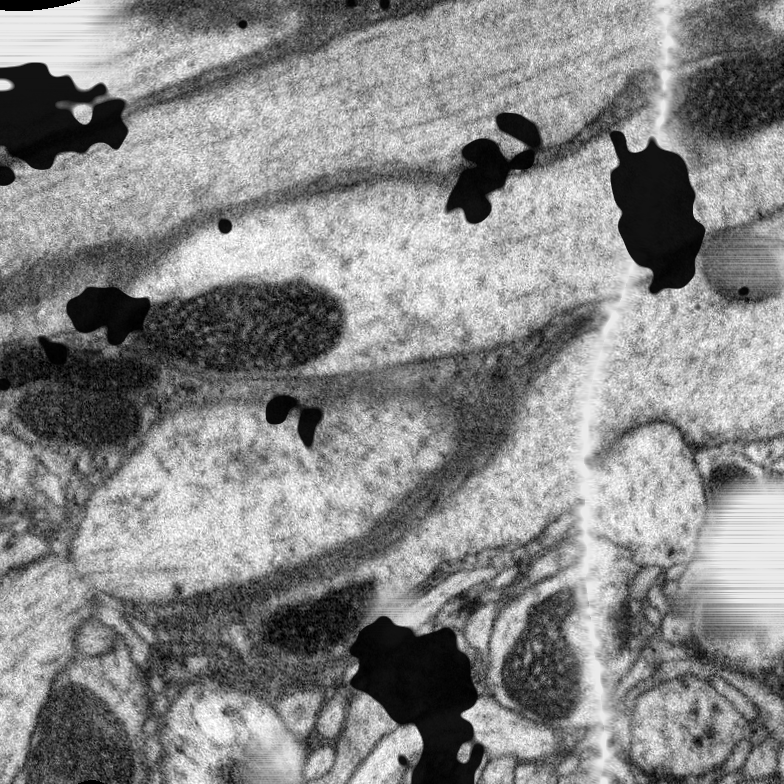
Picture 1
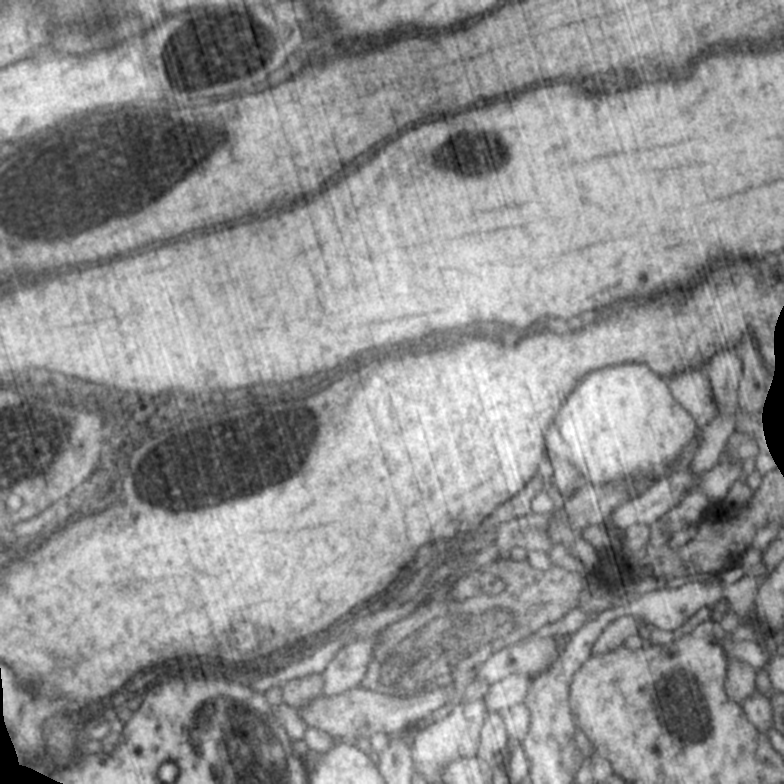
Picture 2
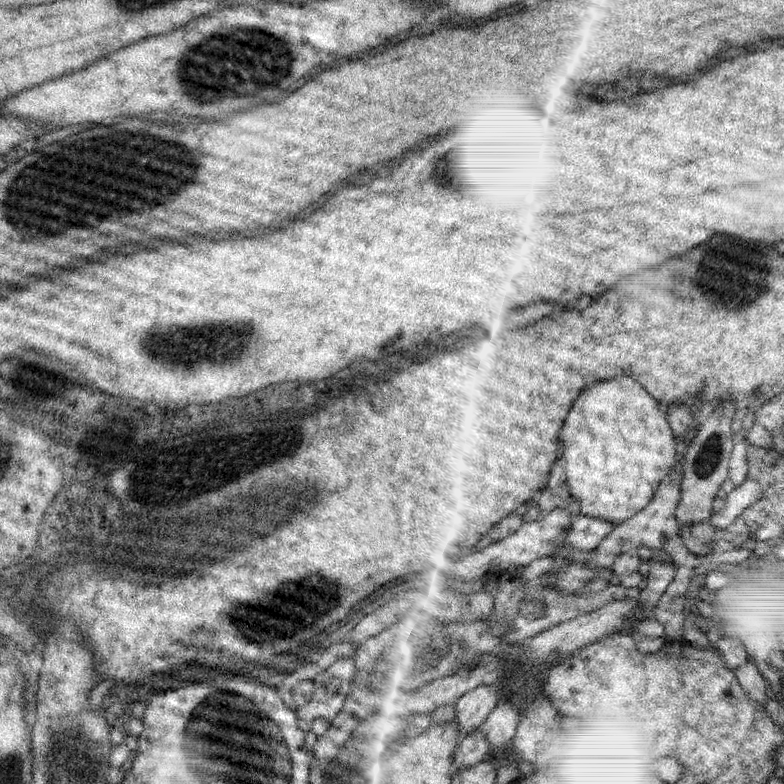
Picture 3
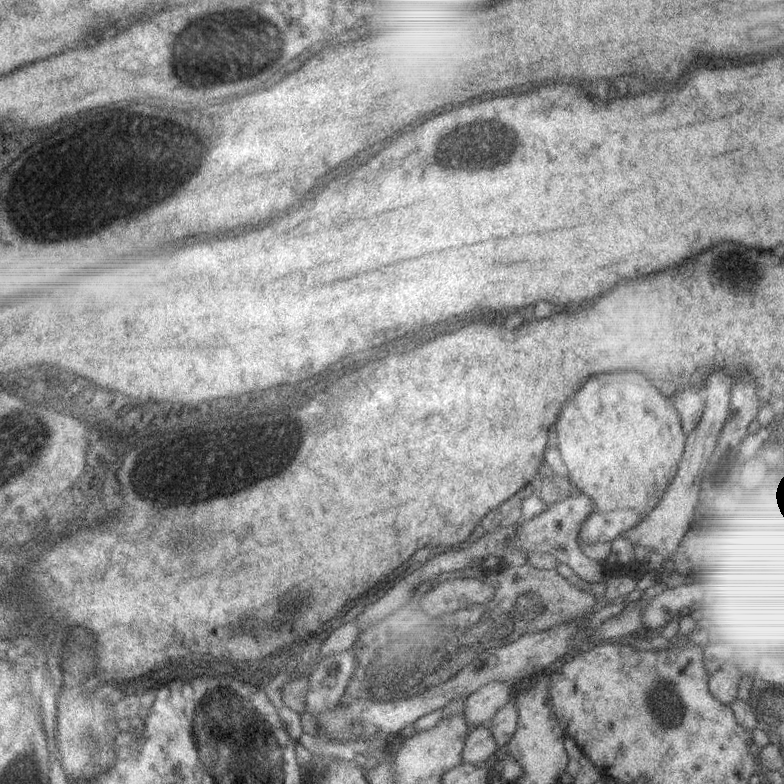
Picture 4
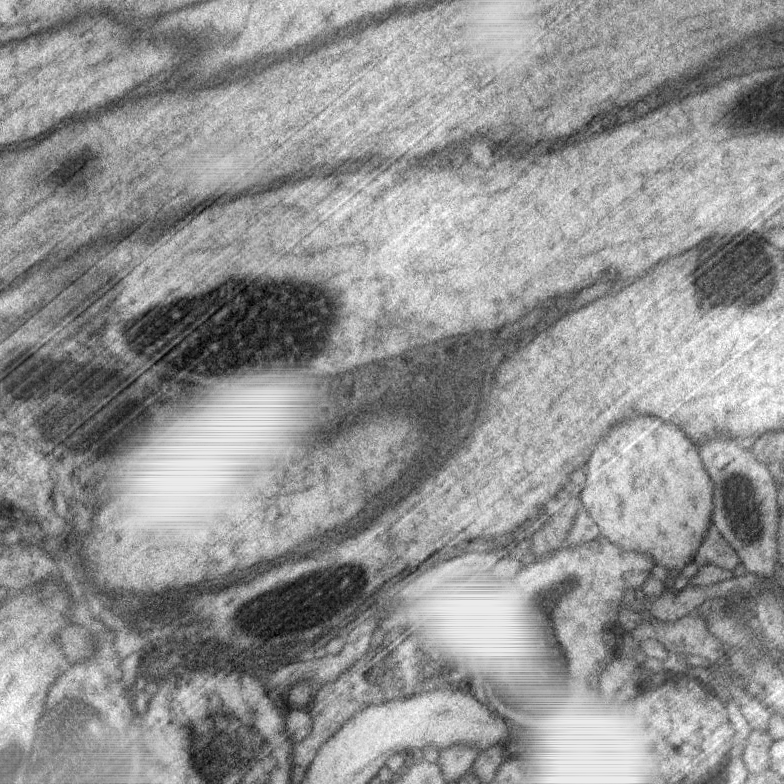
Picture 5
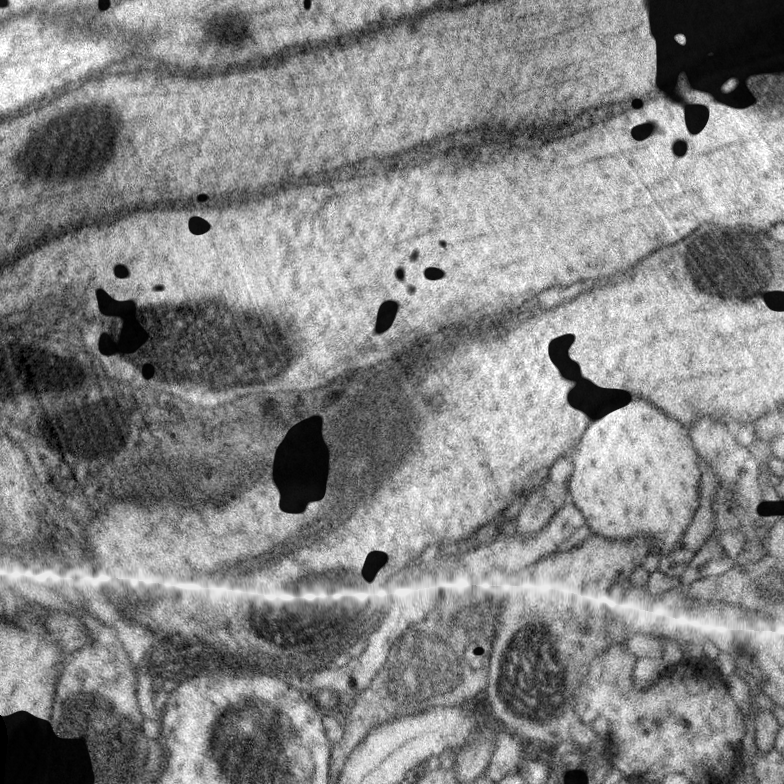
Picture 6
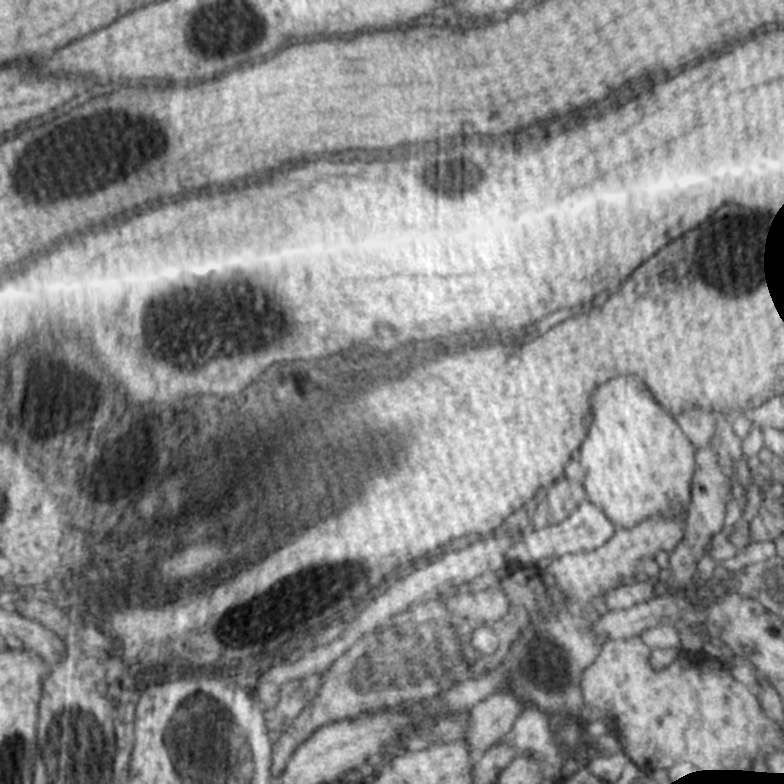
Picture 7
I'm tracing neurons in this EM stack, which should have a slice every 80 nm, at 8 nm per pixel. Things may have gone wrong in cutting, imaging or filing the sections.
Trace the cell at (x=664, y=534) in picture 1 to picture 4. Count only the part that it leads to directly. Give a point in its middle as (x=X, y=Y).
(x=623, y=446)

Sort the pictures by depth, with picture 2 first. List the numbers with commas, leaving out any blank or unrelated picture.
2, 4, 3, 7, 6, 5, 1

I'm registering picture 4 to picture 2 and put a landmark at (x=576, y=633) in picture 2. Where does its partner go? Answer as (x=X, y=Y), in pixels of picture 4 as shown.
(x=564, y=634)

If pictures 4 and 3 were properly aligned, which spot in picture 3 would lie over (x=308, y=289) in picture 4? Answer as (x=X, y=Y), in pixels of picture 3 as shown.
(x=324, y=293)

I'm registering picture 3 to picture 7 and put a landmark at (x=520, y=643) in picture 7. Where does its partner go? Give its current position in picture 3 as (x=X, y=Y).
(x=492, y=649)

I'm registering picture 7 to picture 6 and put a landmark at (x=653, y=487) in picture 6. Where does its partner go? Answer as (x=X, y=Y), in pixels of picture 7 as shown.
(x=657, y=487)

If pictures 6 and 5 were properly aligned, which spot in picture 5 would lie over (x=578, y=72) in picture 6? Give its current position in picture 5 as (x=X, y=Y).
(x=600, y=67)

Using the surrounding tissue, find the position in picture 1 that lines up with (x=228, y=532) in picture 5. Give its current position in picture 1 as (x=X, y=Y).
(x=233, y=530)

